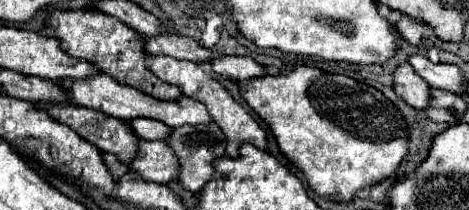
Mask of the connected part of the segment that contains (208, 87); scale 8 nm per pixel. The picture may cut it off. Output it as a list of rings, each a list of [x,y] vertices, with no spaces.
[[[150,55],[146,59],[146,67],[156,75],[160,77],[162,81],[170,83],[170,85],[176,85],[180,87],[180,91],[186,95],[186,97],[192,97],[192,99],[198,99],[200,103],[206,105],[212,121],[220,127],[220,131],[226,135],[226,155],[228,157],[238,157],[238,147],[242,143],[252,143],[256,145],[258,149],[266,149],[266,133],[264,129],[254,121],[254,117],[240,105],[232,99],[232,95],[218,83],[214,81],[204,69],[202,65],[194,63],[194,61],[182,61],[182,59],[170,59],[168,55]]]

